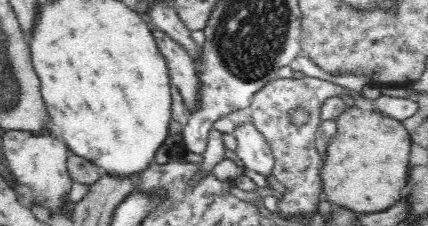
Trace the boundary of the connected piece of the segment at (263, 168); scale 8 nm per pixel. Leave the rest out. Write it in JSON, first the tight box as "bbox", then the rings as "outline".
{"bbox":[234,122,274,177],"outline":[[[249,122],[237,125],[234,138],[236,138],[238,148],[236,154],[243,160],[247,169],[266,177],[272,174],[274,156],[271,147],[255,125]]]}

